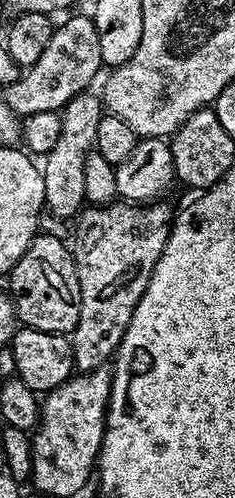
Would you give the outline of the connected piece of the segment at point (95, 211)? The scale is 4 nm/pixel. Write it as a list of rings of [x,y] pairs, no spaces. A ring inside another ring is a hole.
[[[113,202],[103,206],[88,206],[83,209],[75,217],[74,225],[76,224],[76,245],[71,245],[70,251],[72,261],[76,264],[76,273],[78,274],[78,286],[80,287],[80,321],[78,326],[70,334],[72,342],[72,362],[77,373],[94,372],[97,368],[105,367],[115,357],[116,348],[122,342],[122,334],[128,328],[130,318],[136,309],[136,303],[142,298],[142,294],[146,290],[146,286],[150,282],[150,274],[154,270],[154,266],[158,262],[158,258],[162,258],[162,250],[168,241],[168,235],[172,229],[174,219],[173,209],[163,208],[163,203],[145,203],[141,206],[139,203],[133,202]]]

